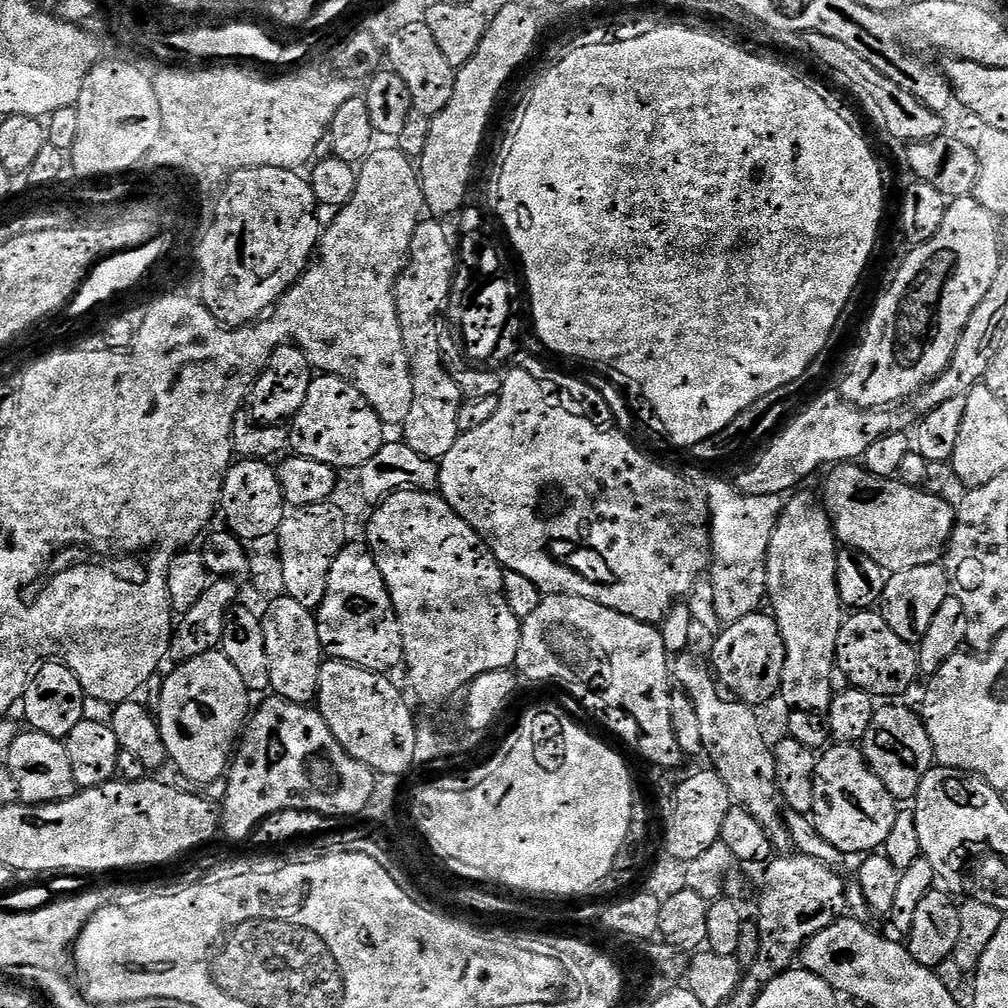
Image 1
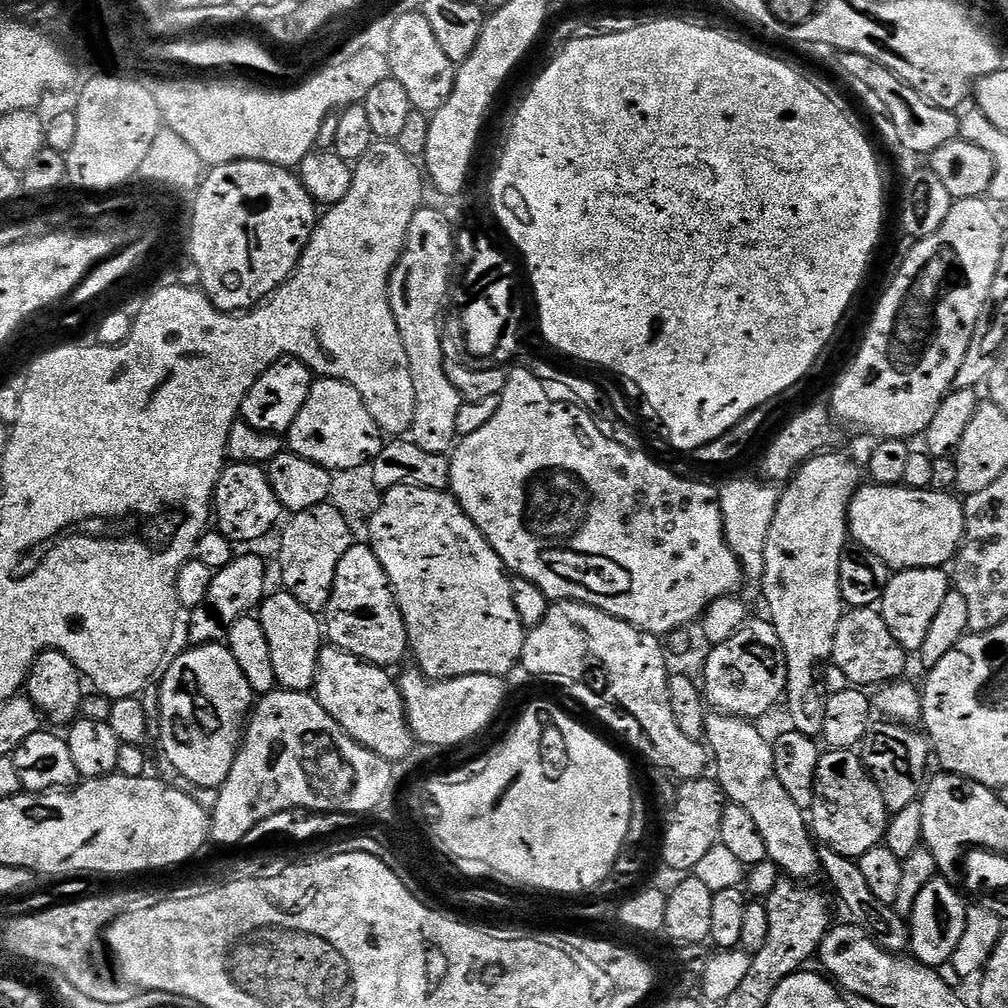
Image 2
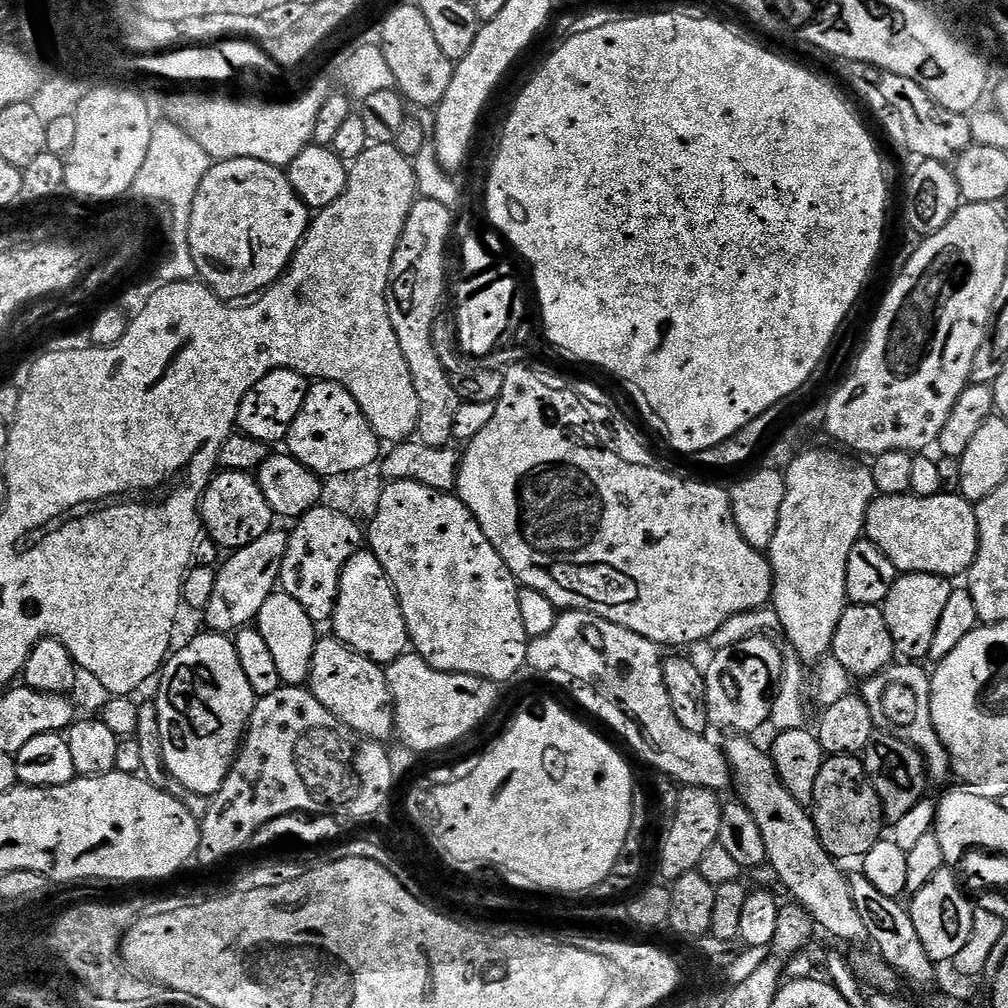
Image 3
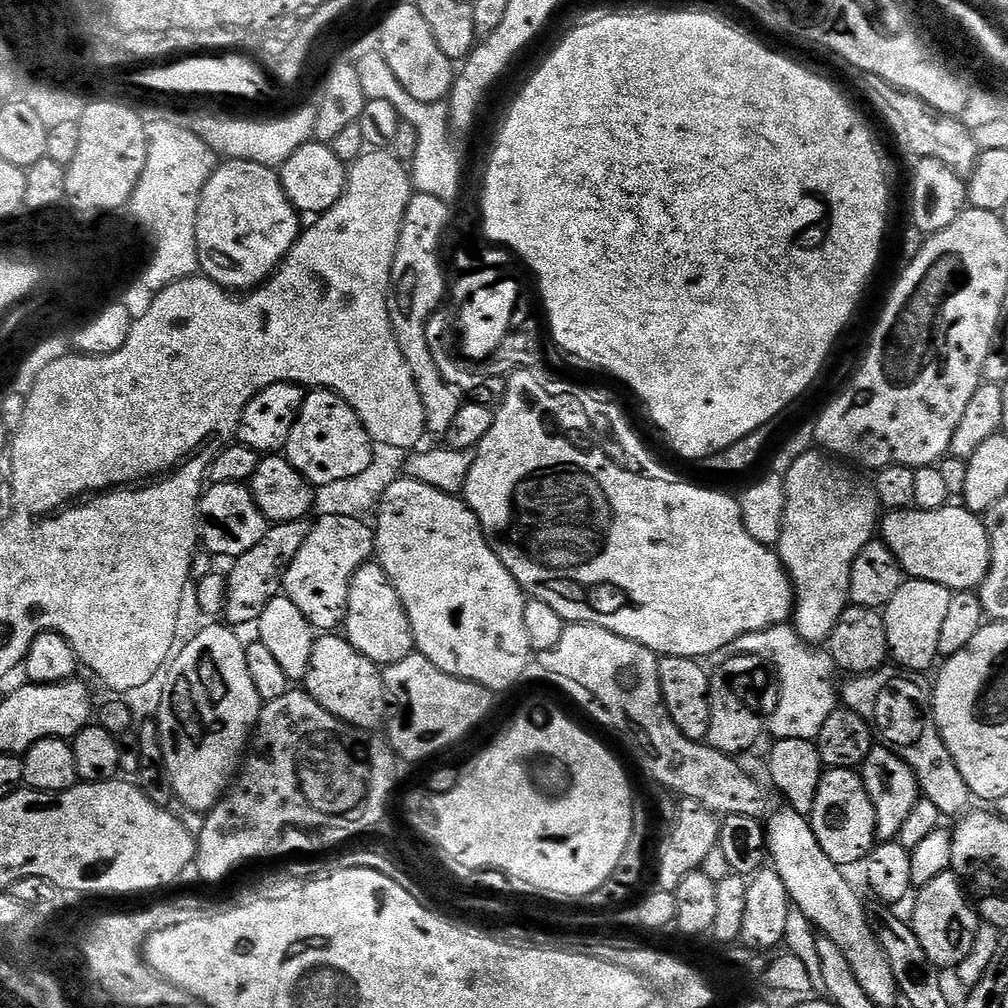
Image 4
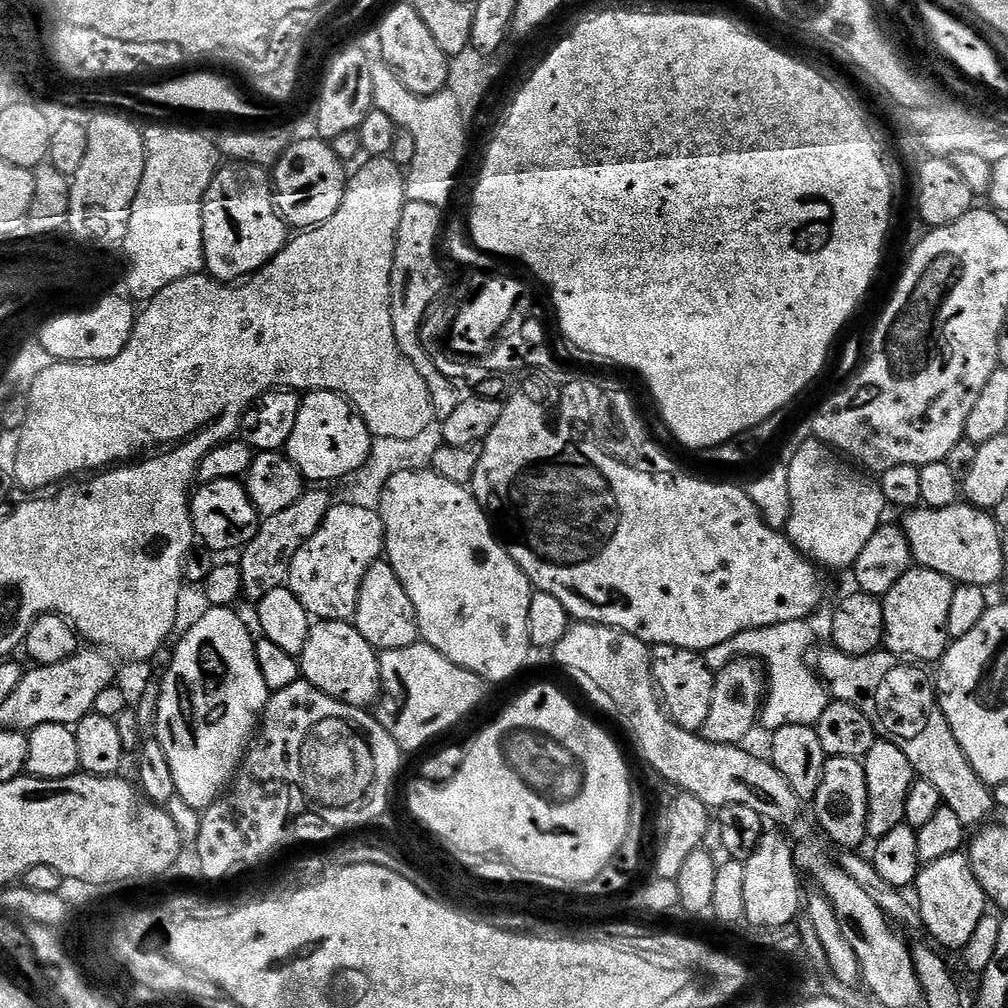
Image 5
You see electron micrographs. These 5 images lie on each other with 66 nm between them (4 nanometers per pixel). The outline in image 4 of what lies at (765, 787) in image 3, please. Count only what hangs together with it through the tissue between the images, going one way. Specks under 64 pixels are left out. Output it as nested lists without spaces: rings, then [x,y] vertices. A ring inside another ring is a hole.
[[[793,806],[785,807],[778,809],[769,820],[766,820],[766,852],[776,873],[784,879],[789,900],[802,906],[809,922],[842,948],[849,959],[850,966],[853,967],[854,977],[877,1006],[894,1003],[898,1000],[898,985],[888,956],[876,939],[876,929],[870,919],[870,912],[864,909],[859,894],[852,889],[851,882],[844,877],[845,869],[833,862],[826,854],[826,850],[822,850],[812,829],[811,819]]]

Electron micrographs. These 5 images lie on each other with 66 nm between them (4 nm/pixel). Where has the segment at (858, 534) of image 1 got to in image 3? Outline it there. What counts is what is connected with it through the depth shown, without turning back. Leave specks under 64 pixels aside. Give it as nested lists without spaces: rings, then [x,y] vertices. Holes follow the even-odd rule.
[[[877,495],[868,507],[866,536],[867,539],[873,540],[879,546],[882,552],[886,554],[886,558],[890,558],[890,562],[900,574],[917,572],[918,574],[930,574],[931,576],[943,576],[945,578],[963,577],[971,568],[980,550],[976,509],[961,495]]]

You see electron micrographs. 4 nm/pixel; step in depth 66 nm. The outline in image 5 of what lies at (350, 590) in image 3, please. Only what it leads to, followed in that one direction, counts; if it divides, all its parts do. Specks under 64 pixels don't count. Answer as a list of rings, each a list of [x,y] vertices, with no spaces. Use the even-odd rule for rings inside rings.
[[[376,563],[362,582],[354,623],[362,638],[366,638],[366,642],[370,642],[370,646],[380,652],[402,650],[421,639],[418,618],[414,614],[414,602],[410,602],[410,594],[406,594],[391,564]]]

